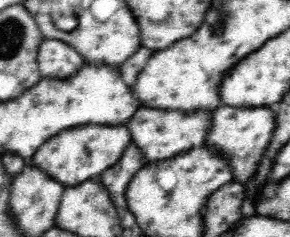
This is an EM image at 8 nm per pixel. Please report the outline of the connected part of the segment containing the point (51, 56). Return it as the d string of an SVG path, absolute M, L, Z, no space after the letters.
M44 37L36 51L36 64L42 78L66 77L83 66L84 59L67 42Z

